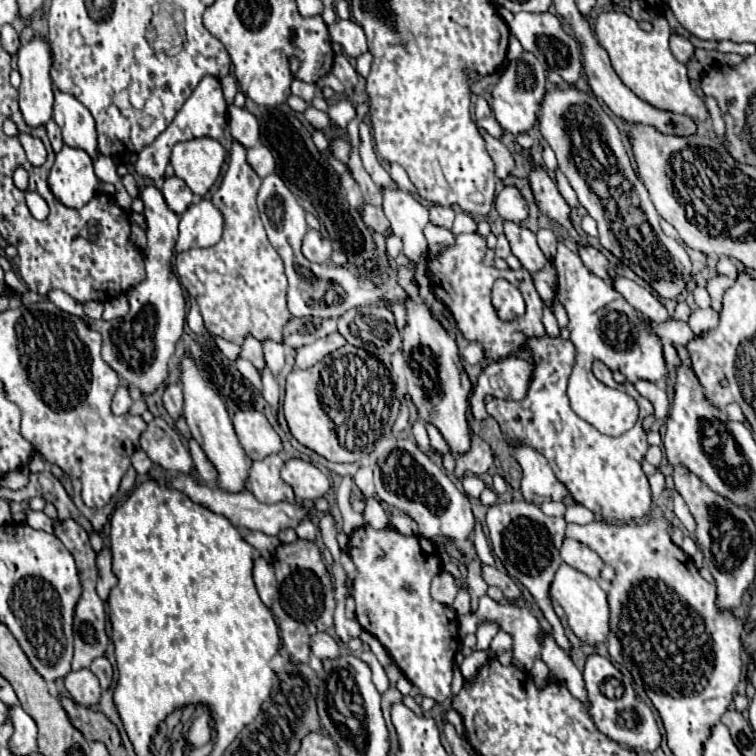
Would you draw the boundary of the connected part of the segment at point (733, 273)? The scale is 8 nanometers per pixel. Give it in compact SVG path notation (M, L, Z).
M721 257L719 261L717 261L717 273L719 275L723 275L723 277L731 277L731 279L735 279L737 277L737 265L729 259L729 257Z

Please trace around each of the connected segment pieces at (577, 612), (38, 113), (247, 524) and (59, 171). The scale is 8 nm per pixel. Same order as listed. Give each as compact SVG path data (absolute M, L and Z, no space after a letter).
M563 563L551 583L551 597L565 609L569 627L581 641L585 641L589 645L597 645L607 639L607 635L609 635L609 605L607 605L605 591L599 587L599 583L595 579L591 579L585 573Z
M35 35L31 41L21 45L17 53L17 63L19 63L19 73L23 77L23 83L19 87L19 107L25 117L25 123L31 127L45 125L53 115L53 87L49 77L49 69L53 65L53 53L49 49L47 39Z
M185 475L173 477L173 479L171 479L171 487L187 493L195 503L201 503L201 505L209 507L211 511L225 515L229 521L233 521L235 527L239 527L239 529L249 529L249 531L261 531L261 533L265 533L265 535L277 535L281 529L287 529L287 527L295 529L303 519L311 517L311 509L307 509L301 501L265 505L265 503L259 503L249 491L233 495L233 493L227 493L227 491L221 491L219 487L201 485L201 483L197 483L195 479L185 477Z
M63 147L57 153L47 183L57 201L73 209L87 205L99 185L93 173L91 157L85 151L73 147Z

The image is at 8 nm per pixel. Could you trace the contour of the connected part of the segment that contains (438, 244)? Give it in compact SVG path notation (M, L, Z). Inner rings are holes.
M429 223L425 227L425 237L427 237L427 243L429 243L429 253L433 257L441 255L441 249L447 249L449 245L453 245L455 241L455 235L449 231L449 229L443 229L443 227L437 227L433 223Z

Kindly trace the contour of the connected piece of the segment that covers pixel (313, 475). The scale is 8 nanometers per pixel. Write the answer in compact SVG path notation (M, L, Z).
M287 459L281 469L281 477L293 487L295 497L303 501L319 499L329 489L327 475L323 475L315 465L303 459Z

